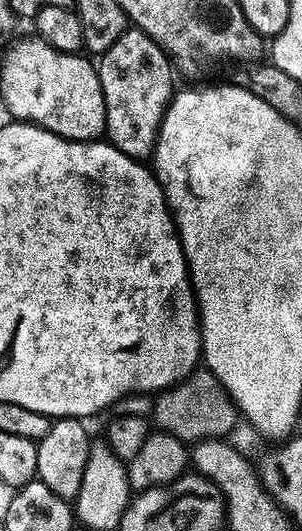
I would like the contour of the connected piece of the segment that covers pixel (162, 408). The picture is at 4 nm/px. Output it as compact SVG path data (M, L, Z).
M201 366L184 380L156 393L151 420L162 432L186 442L196 442L228 437L228 432L239 421L239 413L237 405L227 394L219 378L215 378L215 374L211 374L208 368Z

